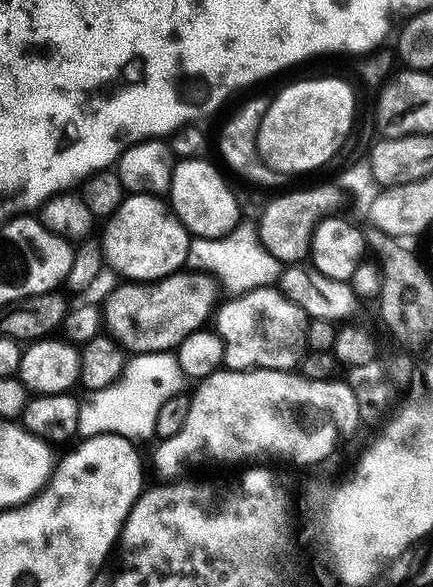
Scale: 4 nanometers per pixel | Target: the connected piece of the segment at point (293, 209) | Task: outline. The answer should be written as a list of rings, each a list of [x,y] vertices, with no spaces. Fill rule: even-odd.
[[[308,186],[305,190],[292,190],[289,194],[280,194],[277,198],[272,198],[264,206],[264,211],[260,214],[260,222],[255,223],[256,231],[260,237],[260,242],[282,264],[300,264],[309,257],[312,249],[312,233],[316,225],[323,218],[333,217],[340,206],[340,190],[336,186]]]

